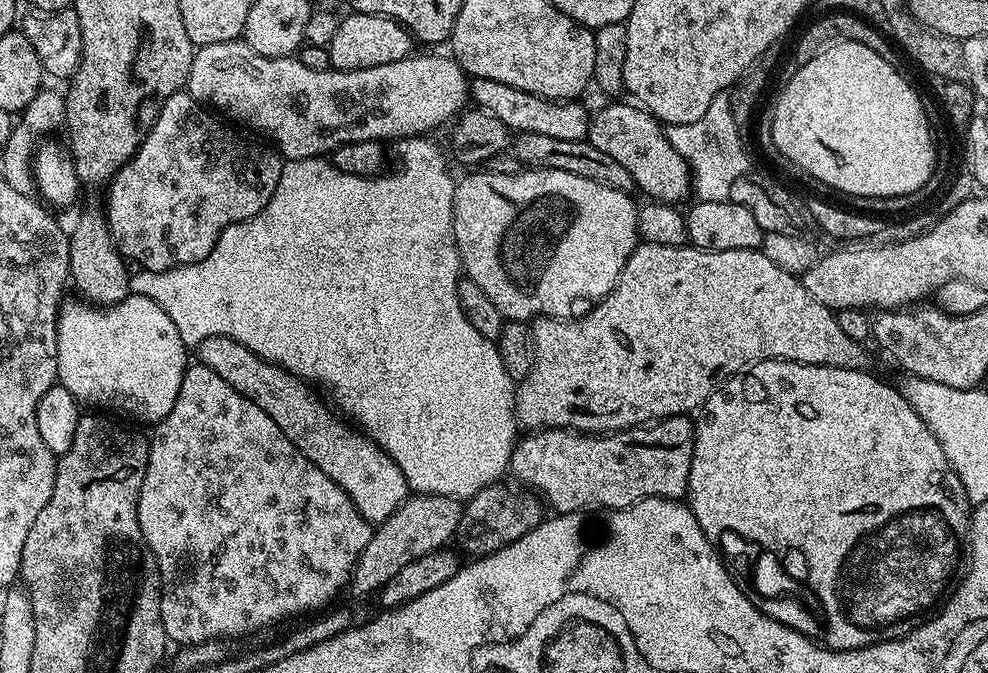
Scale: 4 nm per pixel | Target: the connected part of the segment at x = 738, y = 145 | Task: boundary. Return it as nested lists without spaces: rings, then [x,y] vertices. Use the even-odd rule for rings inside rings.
[[[720,92],[714,98],[714,102],[710,102],[710,107],[707,108],[706,114],[702,114],[702,118],[697,118],[695,122],[667,125],[664,133],[670,146],[674,146],[674,150],[682,154],[692,172],[691,191],[696,200],[727,200],[730,186],[734,186],[734,181],[749,171],[748,152],[744,149],[743,138],[740,137],[742,128],[734,122],[728,92]]]

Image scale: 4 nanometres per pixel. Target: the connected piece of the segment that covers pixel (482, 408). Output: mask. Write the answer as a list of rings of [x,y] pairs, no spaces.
[[[424,134],[403,137],[395,145],[396,152],[400,155],[400,165],[396,172],[385,171],[379,176],[346,174],[324,158],[285,159],[278,186],[270,202],[266,202],[266,206],[254,218],[246,218],[222,230],[214,250],[210,250],[206,258],[165,272],[133,271],[128,277],[128,286],[131,295],[150,298],[150,302],[162,306],[162,311],[168,315],[170,322],[178,326],[178,334],[185,346],[199,346],[206,338],[215,336],[234,338],[266,362],[277,364],[305,382],[321,384],[332,395],[331,403],[345,417],[350,418],[353,425],[359,426],[364,435],[369,436],[383,452],[394,458],[413,493],[452,496],[464,502],[468,497],[478,494],[478,490],[497,483],[503,477],[500,475],[509,471],[512,450],[518,439],[517,385],[510,374],[506,374],[506,366],[502,366],[499,347],[493,341],[482,338],[482,334],[478,334],[478,330],[466,322],[466,314],[462,314],[458,294],[462,265],[454,238],[456,180],[448,173],[449,157],[446,152],[444,157],[443,150],[428,139],[432,138]]]

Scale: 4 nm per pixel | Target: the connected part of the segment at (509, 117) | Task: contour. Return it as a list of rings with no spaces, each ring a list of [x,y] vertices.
[[[475,78],[471,81],[470,100],[479,111],[494,114],[498,122],[502,122],[516,134],[521,132],[547,134],[549,138],[567,140],[582,140],[588,134],[590,112],[587,112],[576,100],[547,100],[526,90],[506,86],[502,82],[493,82],[491,78]]]

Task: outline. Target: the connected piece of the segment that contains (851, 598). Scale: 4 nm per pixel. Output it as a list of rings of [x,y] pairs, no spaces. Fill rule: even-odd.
[[[760,360],[757,364],[749,364],[747,368],[732,373],[715,392],[711,392],[705,398],[698,412],[699,415],[694,420],[696,441],[694,442],[694,458],[690,462],[686,503],[692,509],[694,518],[698,518],[698,526],[702,526],[706,538],[719,551],[724,565],[727,566],[728,573],[734,578],[736,585],[744,591],[746,598],[750,598],[750,602],[754,602],[754,606],[758,606],[758,610],[762,610],[770,618],[774,618],[794,630],[798,630],[803,636],[809,636],[810,639],[823,644],[824,647],[835,648],[836,651],[841,652],[851,648],[865,648],[871,644],[879,644],[881,640],[897,640],[899,636],[905,636],[907,632],[914,631],[921,624],[925,614],[931,613],[945,599],[944,587],[948,583],[950,583],[949,585],[953,583],[952,576],[959,577],[962,572],[962,561],[965,559],[968,543],[970,501],[962,486],[962,478],[958,478],[958,474],[949,468],[946,454],[942,454],[942,446],[938,446],[938,438],[934,438],[934,434],[930,434],[926,422],[922,422],[922,418],[918,418],[918,414],[910,406],[910,402],[906,402],[906,398],[902,398],[899,387],[892,385],[891,388],[886,381],[871,376],[868,370],[858,368],[831,368],[828,364],[796,364],[792,360]]]

